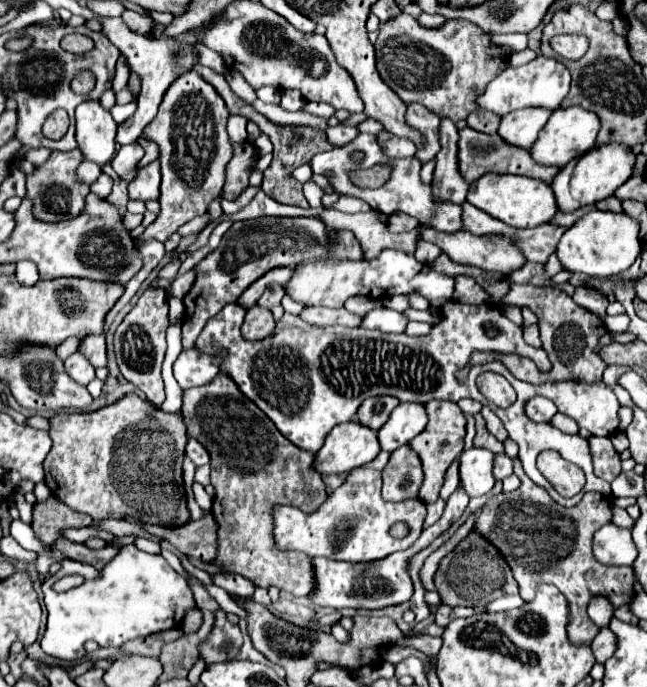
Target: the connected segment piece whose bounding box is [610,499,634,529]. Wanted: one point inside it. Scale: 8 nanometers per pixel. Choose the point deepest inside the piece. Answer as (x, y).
(621, 518)

